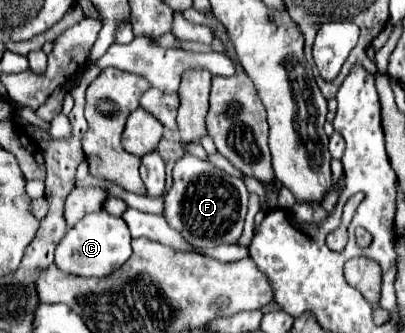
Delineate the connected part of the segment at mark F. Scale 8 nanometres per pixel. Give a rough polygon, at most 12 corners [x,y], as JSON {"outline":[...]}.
{"outline":[[185,154],[165,220],[193,246],[237,242],[247,188]]}

